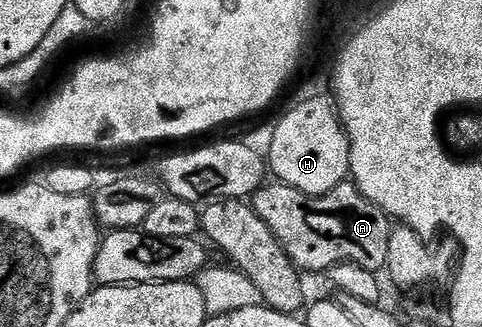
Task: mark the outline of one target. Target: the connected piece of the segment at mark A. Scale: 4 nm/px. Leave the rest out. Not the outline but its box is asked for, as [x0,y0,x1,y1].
[250,181,393,273]

